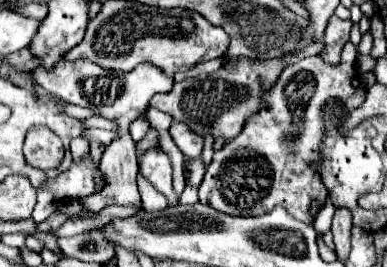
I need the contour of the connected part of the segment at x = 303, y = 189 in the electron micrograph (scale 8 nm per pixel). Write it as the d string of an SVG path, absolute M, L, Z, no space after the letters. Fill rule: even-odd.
M349 41L343 47L337 65L325 63L321 55L311 55L283 69L277 85L265 95L261 111L247 119L239 137L213 155L199 187L201 203L209 203L213 209L235 217L265 215L269 209L281 205L295 219L313 225L309 213L311 201L319 201L321 207L327 201L323 181L319 181L319 175L309 169L309 165L321 157L321 107L329 97L343 99L349 109L363 105L367 89L355 69L355 59L357 49Z

